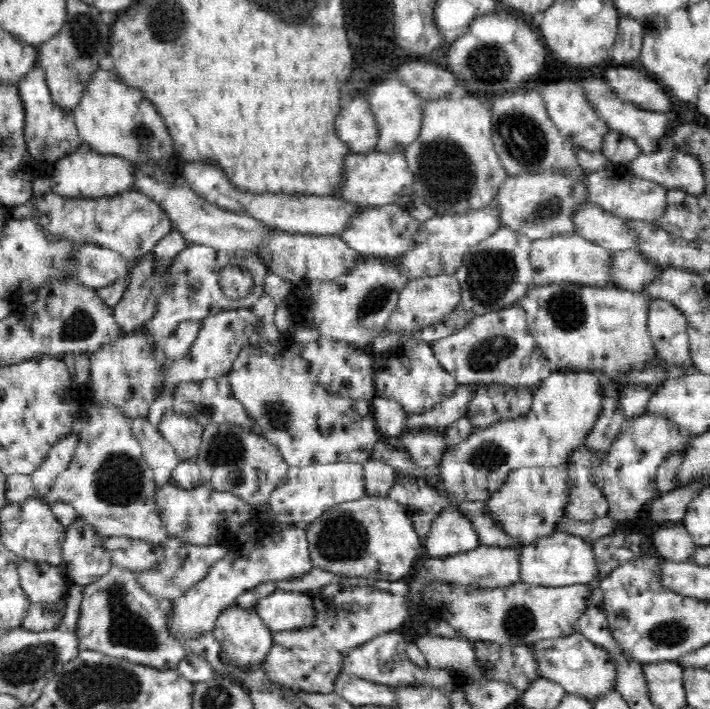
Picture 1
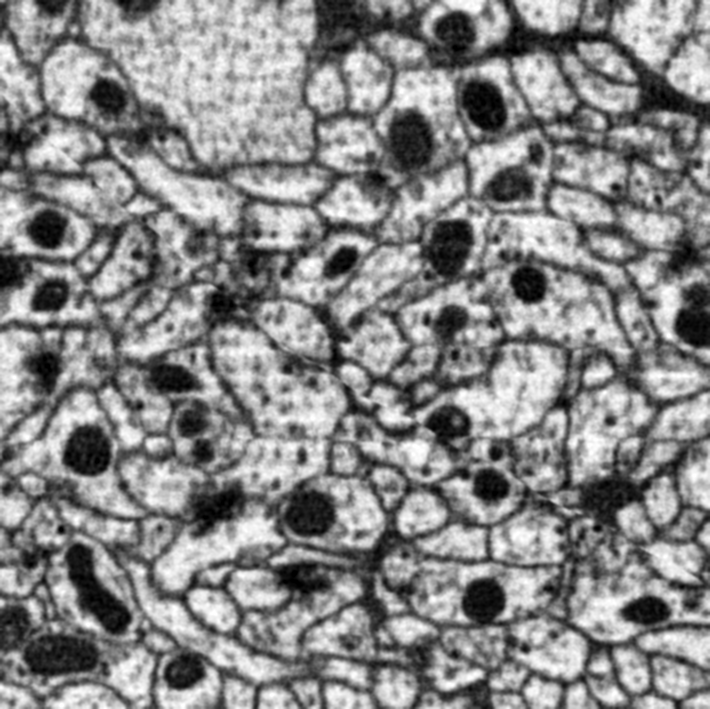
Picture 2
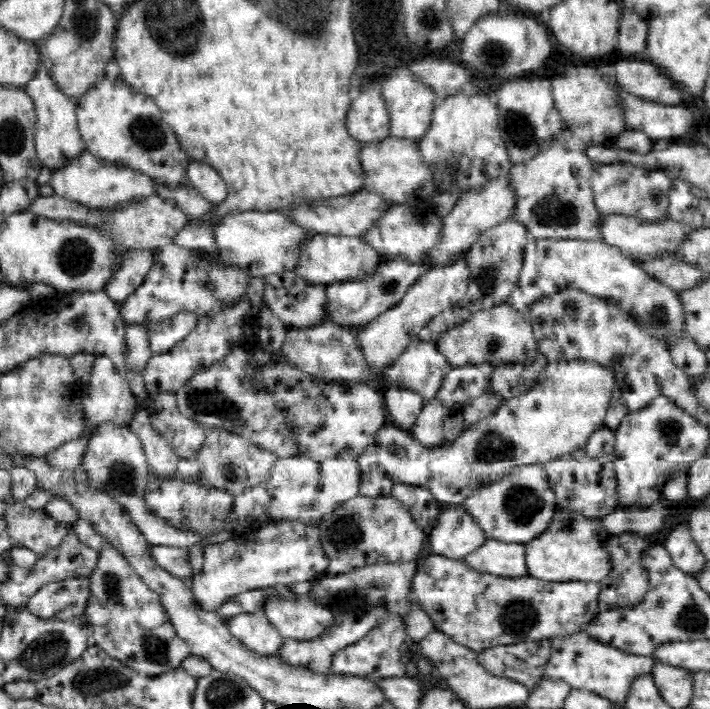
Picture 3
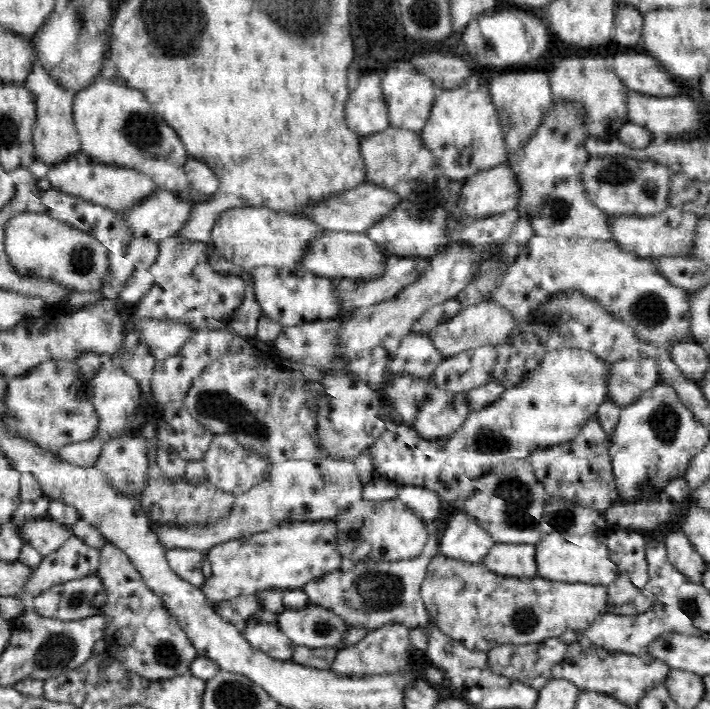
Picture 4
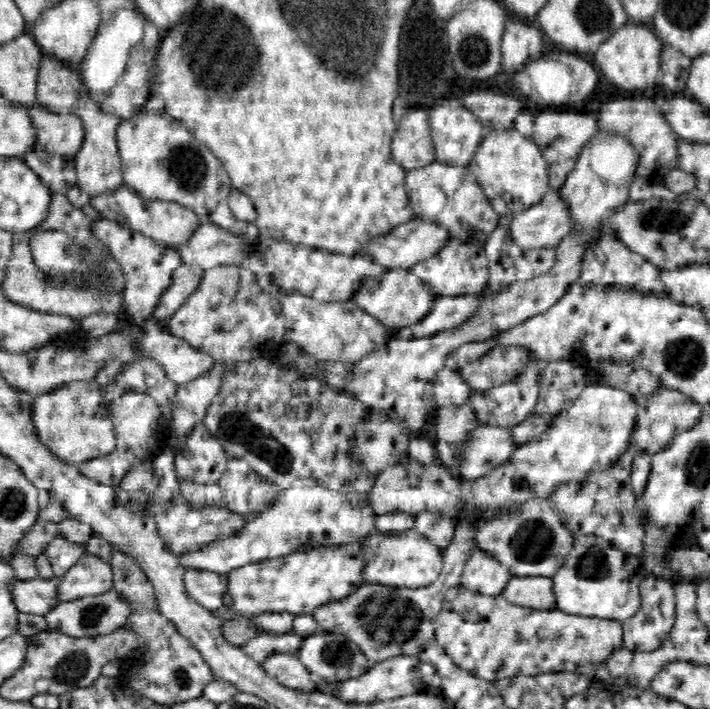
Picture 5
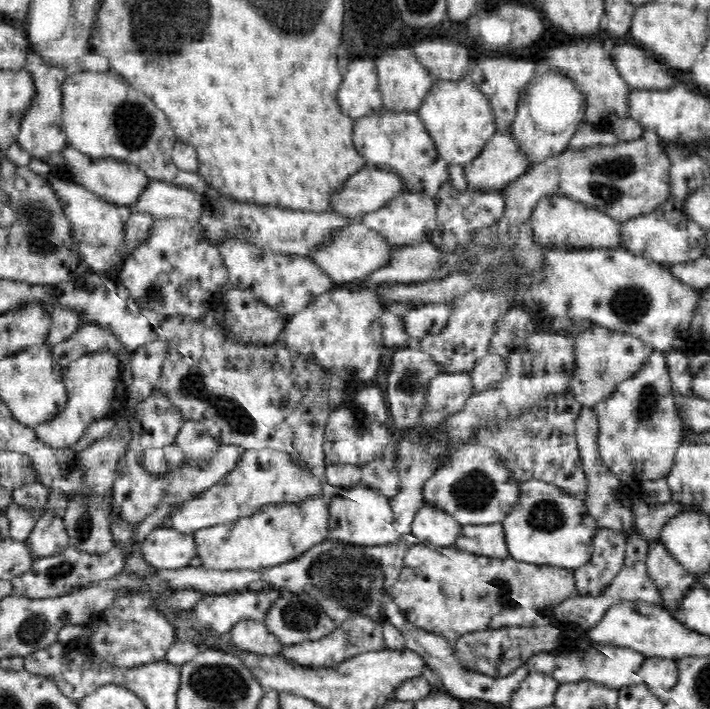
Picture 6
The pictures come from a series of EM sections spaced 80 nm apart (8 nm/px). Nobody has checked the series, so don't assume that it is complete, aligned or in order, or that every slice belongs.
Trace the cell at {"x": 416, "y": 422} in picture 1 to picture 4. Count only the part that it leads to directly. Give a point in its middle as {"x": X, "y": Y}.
{"x": 467, "y": 371}

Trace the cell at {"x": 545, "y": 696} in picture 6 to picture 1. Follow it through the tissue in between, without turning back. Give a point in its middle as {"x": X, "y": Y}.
{"x": 542, "y": 696}

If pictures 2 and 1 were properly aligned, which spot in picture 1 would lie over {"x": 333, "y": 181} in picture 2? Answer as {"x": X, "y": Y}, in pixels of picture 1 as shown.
{"x": 371, "y": 212}

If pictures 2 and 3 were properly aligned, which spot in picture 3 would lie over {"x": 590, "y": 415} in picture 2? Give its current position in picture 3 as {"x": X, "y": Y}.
{"x": 634, "y": 440}

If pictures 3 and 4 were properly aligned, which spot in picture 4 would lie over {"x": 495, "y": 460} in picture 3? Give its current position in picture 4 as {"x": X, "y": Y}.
{"x": 489, "y": 456}

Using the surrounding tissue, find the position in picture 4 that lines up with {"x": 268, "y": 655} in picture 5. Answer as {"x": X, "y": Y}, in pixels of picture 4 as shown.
{"x": 255, "y": 629}

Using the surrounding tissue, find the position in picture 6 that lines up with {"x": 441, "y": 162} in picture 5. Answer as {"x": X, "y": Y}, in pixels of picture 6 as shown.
{"x": 383, "y": 114}

